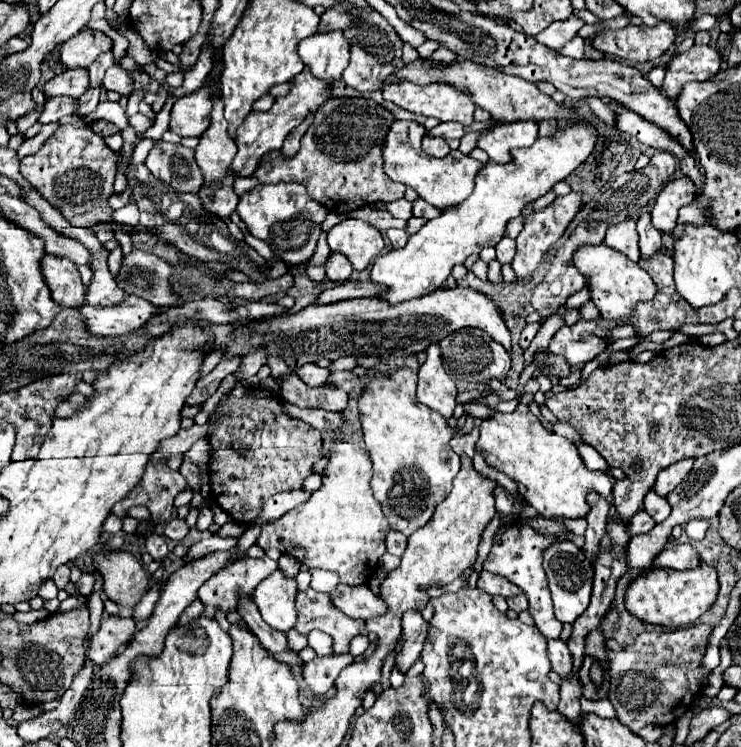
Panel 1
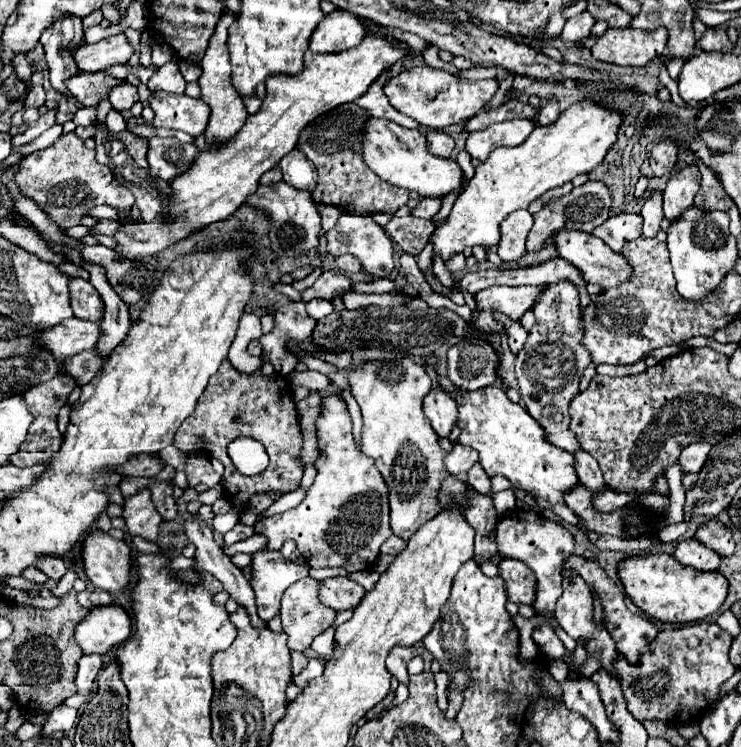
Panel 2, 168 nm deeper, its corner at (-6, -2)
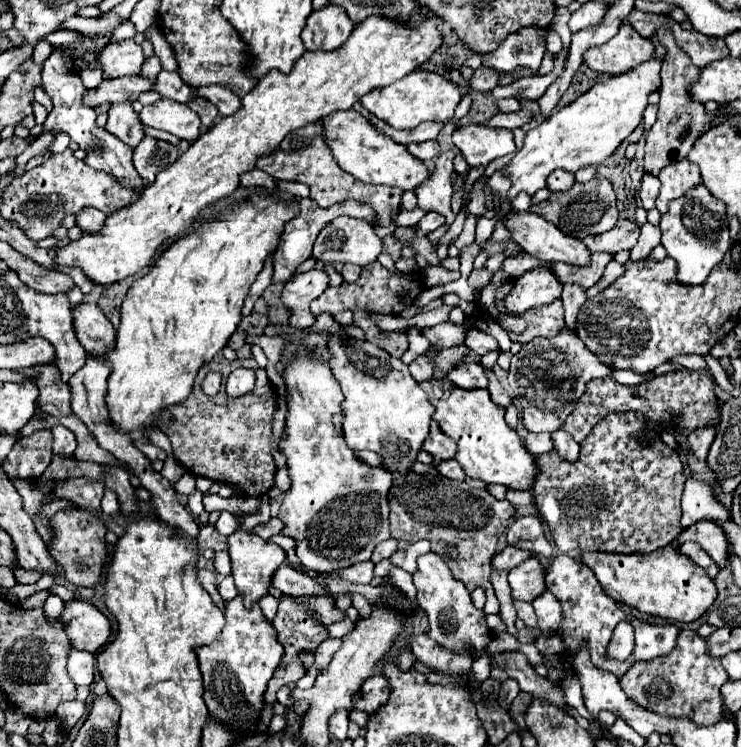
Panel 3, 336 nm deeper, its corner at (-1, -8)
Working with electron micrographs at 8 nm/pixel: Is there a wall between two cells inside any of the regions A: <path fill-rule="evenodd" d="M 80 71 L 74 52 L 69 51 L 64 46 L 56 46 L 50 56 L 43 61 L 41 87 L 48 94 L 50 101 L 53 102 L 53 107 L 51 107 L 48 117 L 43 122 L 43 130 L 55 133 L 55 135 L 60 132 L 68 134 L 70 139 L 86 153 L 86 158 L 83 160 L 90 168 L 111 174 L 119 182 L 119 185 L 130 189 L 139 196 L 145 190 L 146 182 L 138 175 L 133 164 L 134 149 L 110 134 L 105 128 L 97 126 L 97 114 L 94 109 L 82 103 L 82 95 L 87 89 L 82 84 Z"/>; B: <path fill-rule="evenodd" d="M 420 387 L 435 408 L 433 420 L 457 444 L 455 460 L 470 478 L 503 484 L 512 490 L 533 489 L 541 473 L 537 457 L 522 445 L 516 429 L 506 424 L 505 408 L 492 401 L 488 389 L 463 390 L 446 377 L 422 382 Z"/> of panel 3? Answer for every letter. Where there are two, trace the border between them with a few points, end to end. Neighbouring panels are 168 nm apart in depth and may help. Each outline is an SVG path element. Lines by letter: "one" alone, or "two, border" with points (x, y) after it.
A: one
B: one

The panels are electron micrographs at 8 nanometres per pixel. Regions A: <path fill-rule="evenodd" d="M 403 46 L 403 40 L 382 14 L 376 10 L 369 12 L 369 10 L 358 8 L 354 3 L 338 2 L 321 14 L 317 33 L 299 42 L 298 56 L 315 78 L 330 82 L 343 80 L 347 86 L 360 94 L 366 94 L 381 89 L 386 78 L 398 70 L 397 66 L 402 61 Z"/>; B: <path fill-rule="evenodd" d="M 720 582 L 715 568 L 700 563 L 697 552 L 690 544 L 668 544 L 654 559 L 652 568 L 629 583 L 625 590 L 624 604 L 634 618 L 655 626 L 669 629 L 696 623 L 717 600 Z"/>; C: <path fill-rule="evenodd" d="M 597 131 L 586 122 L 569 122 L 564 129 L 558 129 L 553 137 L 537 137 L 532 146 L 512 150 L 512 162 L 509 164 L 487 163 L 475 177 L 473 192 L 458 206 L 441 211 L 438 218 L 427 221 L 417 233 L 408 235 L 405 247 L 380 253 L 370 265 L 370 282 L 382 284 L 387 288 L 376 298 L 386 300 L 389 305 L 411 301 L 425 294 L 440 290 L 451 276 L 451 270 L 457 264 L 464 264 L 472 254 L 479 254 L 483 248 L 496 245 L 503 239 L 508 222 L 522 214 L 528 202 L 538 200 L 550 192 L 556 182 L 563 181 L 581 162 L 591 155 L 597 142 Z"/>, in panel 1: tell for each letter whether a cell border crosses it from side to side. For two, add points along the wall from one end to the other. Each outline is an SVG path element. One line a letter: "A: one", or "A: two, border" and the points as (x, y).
A: two, border (317, 31), (325, 32), (338, 29), (348, 42), (349, 60), (341, 73), (341, 79)
B: two, border (700, 563), (689, 569), (682, 570), (670, 567), (652, 567)
C: one

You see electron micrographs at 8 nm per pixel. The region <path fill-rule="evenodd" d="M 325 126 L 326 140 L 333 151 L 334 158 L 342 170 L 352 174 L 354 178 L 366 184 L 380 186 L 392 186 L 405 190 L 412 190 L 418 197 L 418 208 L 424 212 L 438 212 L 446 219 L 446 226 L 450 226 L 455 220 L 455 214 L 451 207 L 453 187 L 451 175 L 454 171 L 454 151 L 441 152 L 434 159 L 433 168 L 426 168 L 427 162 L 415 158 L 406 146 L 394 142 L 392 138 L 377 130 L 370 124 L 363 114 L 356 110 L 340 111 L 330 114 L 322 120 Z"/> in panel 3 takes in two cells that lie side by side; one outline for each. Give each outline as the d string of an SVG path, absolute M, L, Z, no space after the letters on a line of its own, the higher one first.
M356 110L340 111L322 120L326 140L334 158L342 170L366 184L392 186L405 190L417 189L431 179L432 168L427 162L415 158L406 146L394 142L392 138L377 130L363 114Z
M454 151L441 152L440 156L434 159L436 170L433 166L431 179L425 181L423 185L414 189L418 197L418 208L424 212L438 212L446 219L446 226L450 226L455 220L455 214L451 207L451 198L453 197L453 187L451 184L451 175L454 171Z

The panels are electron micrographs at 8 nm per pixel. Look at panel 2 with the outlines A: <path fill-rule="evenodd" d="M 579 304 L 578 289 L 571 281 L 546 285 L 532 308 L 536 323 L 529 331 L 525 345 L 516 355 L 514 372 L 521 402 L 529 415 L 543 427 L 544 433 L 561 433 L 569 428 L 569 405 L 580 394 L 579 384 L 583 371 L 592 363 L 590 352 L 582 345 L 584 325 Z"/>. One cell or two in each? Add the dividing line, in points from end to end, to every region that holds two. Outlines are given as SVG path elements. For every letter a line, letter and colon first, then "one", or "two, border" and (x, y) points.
A: one

